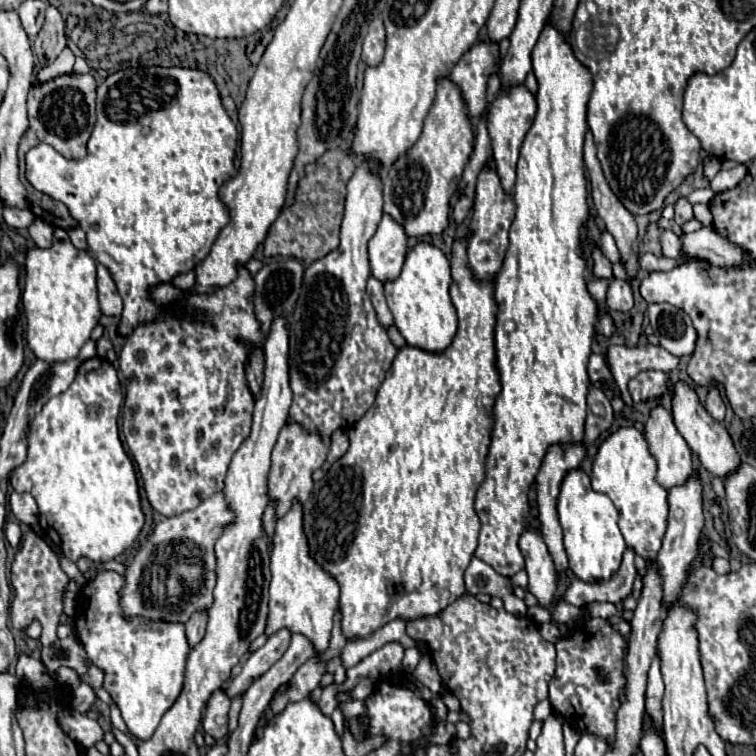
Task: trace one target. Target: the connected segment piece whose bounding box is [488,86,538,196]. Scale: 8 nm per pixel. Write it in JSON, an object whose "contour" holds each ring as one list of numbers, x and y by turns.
{"contour":[[516,86,510,90,500,88,496,94,496,100,488,108,488,132,492,140,492,150,494,150,494,162,496,162,496,172,500,176,502,188,506,190,508,196,512,196,514,190,514,180,516,180,516,162,520,156,520,146,524,136,528,134,534,116,536,116,536,98,526,90,526,86]]}

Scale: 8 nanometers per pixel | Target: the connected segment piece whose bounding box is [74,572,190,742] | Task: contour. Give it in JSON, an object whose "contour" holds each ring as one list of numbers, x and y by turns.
{"contour":[[98,572,82,590,74,620,78,638,82,640,92,664,104,672,104,690,118,704,128,734,144,742,152,738,162,716,182,690,184,666,190,648,182,624,146,622,142,618,134,618,130,622,124,620,118,606,120,588,120,574]]}

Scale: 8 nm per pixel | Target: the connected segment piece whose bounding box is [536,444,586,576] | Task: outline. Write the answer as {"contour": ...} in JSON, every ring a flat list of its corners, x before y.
{"contour":[[570,444,570,446,554,446,550,448,550,452,546,454,546,460,538,472,538,480,536,480,536,506,538,506,538,520,540,520,540,534,548,546,548,552,552,556,552,562,554,562,554,568,556,568,556,574,558,576,566,576,566,570,568,570,568,558,566,558,566,548,564,548,564,542,562,542,562,526,560,526,560,520,558,520,558,510,556,510,556,504,558,504,558,494,560,494,560,486,562,486,562,480,564,476,570,472,570,470,576,470,584,458,586,450,582,444]]}

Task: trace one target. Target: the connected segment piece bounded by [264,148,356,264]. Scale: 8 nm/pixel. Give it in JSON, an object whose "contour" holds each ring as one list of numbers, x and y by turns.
{"contour":[[342,148,326,150,316,162,306,164,294,194,294,204,282,208,280,216,268,230,264,240,264,256,294,256,306,264,326,256,338,248,340,222,344,216,346,184,356,170,356,162]]}

